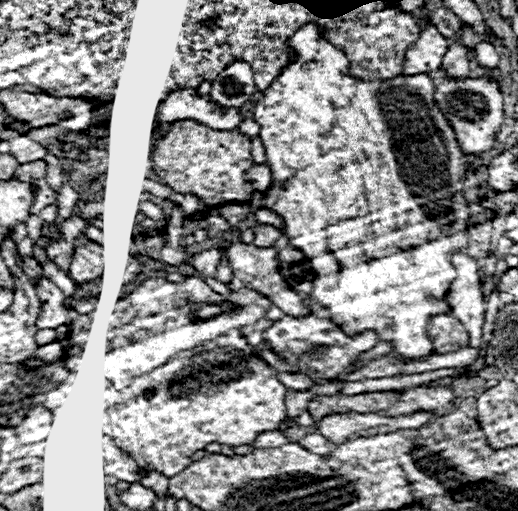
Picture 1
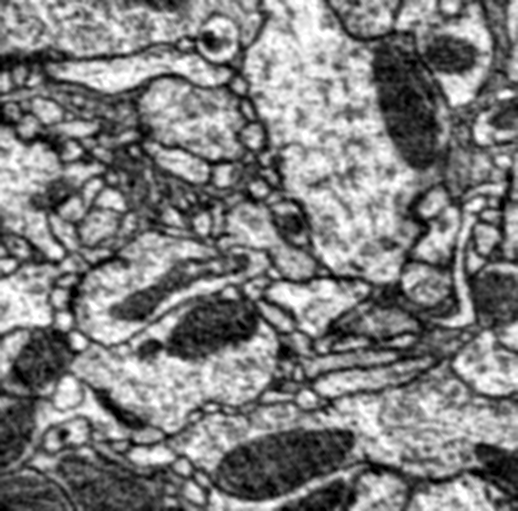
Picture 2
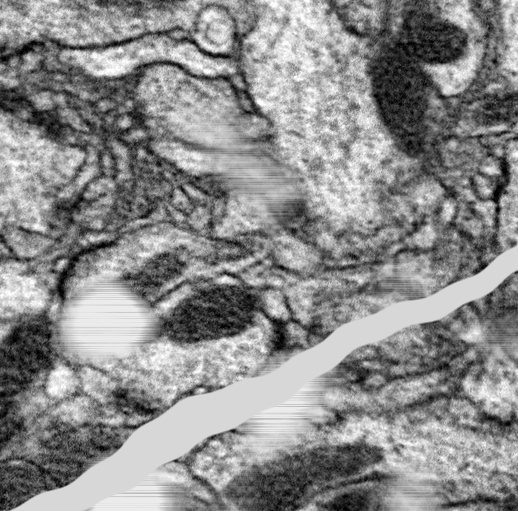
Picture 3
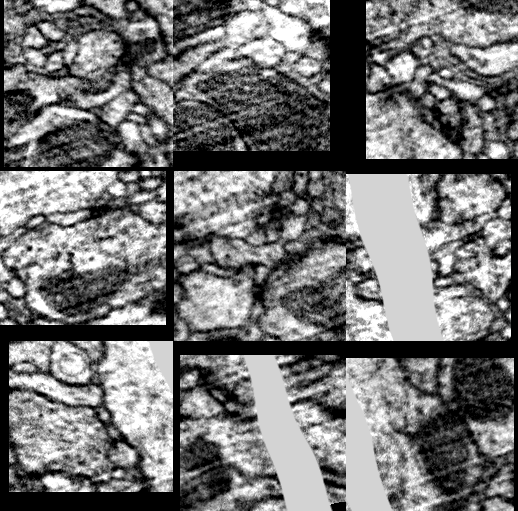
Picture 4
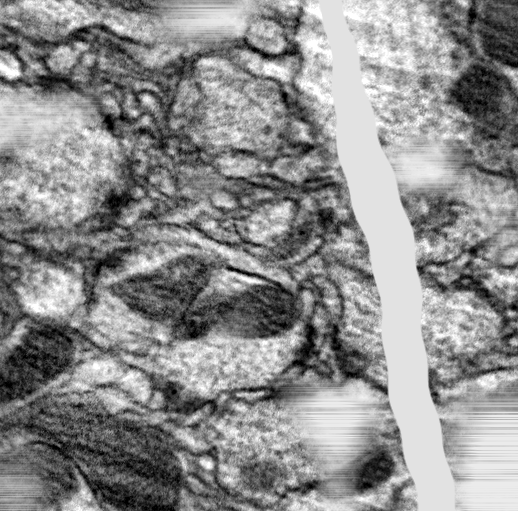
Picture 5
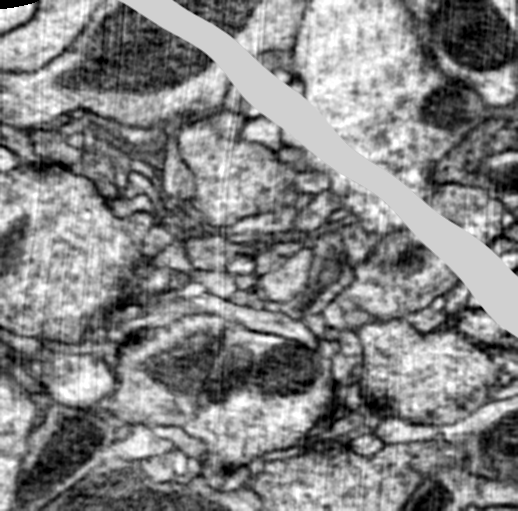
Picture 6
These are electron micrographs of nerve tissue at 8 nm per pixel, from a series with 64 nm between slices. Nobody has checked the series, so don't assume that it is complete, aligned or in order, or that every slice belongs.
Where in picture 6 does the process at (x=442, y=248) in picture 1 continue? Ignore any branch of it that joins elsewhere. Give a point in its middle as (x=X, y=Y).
(x=357, y=47)

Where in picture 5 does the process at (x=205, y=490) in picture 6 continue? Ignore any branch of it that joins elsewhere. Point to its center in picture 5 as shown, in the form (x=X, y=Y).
(x=154, y=418)

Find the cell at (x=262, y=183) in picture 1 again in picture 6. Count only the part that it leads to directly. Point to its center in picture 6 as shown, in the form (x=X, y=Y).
(x=312, y=182)

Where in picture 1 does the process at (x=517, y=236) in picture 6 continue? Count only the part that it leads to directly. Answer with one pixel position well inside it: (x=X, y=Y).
(x=516, y=285)

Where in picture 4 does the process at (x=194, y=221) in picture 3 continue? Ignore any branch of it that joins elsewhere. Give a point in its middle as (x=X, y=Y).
(x=55, y=62)

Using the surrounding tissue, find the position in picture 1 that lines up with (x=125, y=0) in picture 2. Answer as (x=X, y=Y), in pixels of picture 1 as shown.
(x=105, y=38)

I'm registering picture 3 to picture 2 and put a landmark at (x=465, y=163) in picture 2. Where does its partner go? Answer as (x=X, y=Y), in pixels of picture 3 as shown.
(x=460, y=153)

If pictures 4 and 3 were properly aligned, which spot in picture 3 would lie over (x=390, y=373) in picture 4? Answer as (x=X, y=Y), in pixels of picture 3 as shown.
(x=337, y=23)

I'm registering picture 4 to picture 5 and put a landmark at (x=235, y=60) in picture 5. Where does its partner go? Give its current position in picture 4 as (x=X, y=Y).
(x=47, y=392)

